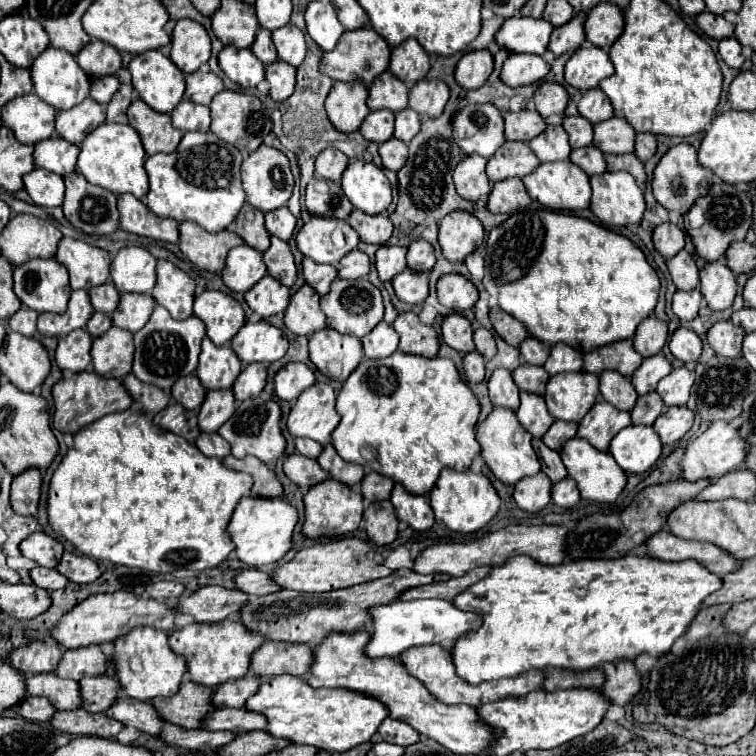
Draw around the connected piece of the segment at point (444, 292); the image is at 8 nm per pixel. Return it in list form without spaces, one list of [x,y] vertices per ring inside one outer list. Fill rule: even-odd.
[[[458,273],[440,277],[436,283],[436,295],[438,295],[438,301],[452,311],[472,309],[474,303],[478,301],[476,287]]]

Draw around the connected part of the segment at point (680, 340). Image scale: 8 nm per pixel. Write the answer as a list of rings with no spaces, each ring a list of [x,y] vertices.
[[[678,327],[672,337],[670,337],[670,343],[668,343],[672,355],[682,361],[682,363],[692,363],[692,361],[698,361],[700,357],[700,351],[702,351],[702,341],[700,337],[686,329],[686,327]]]

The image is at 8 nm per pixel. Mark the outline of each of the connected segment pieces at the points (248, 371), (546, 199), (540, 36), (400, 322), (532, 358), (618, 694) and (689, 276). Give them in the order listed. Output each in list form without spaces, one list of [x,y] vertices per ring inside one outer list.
[[[250,363],[242,367],[240,375],[232,385],[232,391],[236,401],[244,401],[256,397],[264,389],[264,385],[266,385],[266,367],[260,363]]]
[[[570,161],[540,163],[524,179],[528,195],[552,211],[580,211],[590,203],[590,183]]]
[[[510,17],[496,31],[494,41],[512,53],[542,55],[546,51],[552,29],[554,27],[550,27],[550,23],[544,19]]]
[[[414,311],[400,313],[392,327],[400,335],[398,349],[402,353],[420,355],[420,357],[436,357],[438,355],[440,341],[438,341],[434,327],[422,325]]]
[[[526,337],[522,343],[520,343],[520,355],[522,355],[522,361],[528,363],[528,365],[544,365],[548,353],[550,353],[550,347],[544,345],[542,341],[534,339],[534,337]]]
[[[618,661],[618,663],[604,663],[606,683],[602,685],[602,691],[606,691],[606,697],[614,705],[628,705],[636,693],[642,689],[642,677],[634,663],[630,661]]]
[[[680,251],[672,259],[666,261],[670,277],[680,291],[692,291],[698,285],[698,267],[694,263],[694,257],[688,251]]]

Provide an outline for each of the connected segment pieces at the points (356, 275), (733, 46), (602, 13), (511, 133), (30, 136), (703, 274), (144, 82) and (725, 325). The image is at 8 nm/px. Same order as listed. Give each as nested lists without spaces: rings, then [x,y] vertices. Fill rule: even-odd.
[[[354,249],[336,265],[336,269],[338,269],[340,279],[362,279],[370,271],[370,261],[366,253]]]
[[[734,37],[722,39],[720,45],[718,45],[718,53],[720,53],[722,61],[724,61],[728,67],[740,69],[742,63],[744,63],[744,57],[742,57],[742,45],[740,45]]]
[[[598,3],[588,13],[584,23],[586,41],[598,45],[600,49],[606,49],[606,45],[610,47],[618,39],[622,27],[624,27],[622,11],[614,3]]]
[[[518,111],[518,113],[504,113],[504,135],[508,141],[522,141],[528,143],[536,135],[546,129],[546,121],[538,115],[538,111]]]
[[[34,93],[16,97],[2,107],[2,123],[14,131],[20,143],[28,145],[54,135],[54,115],[56,109]]]
[[[708,263],[700,269],[700,291],[708,307],[724,311],[736,295],[736,275],[724,263]]]
[[[160,51],[136,55],[128,71],[140,99],[158,113],[170,113],[184,97],[184,73]]]
[[[730,321],[714,323],[706,333],[706,341],[714,349],[714,353],[718,357],[730,357],[730,359],[740,357],[742,337],[744,337],[744,331],[732,325]]]

